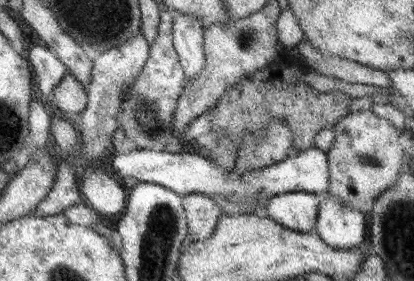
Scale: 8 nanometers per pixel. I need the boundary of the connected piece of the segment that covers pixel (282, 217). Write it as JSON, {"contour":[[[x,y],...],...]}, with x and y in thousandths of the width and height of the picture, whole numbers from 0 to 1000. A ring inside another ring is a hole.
{"contour":[[[751,687],[671,690],[643,719],[650,772],[693,815],[742,829],[763,811],[778,698]]]}

